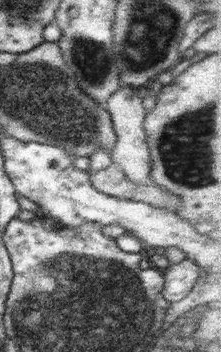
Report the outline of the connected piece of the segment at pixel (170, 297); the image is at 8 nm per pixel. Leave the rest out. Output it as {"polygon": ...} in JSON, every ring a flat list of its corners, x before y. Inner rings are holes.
{"polygon":[[188,258,178,264,168,266,166,272,164,272,164,298,170,303,180,302,193,290,193,286,201,274,200,267]]}

